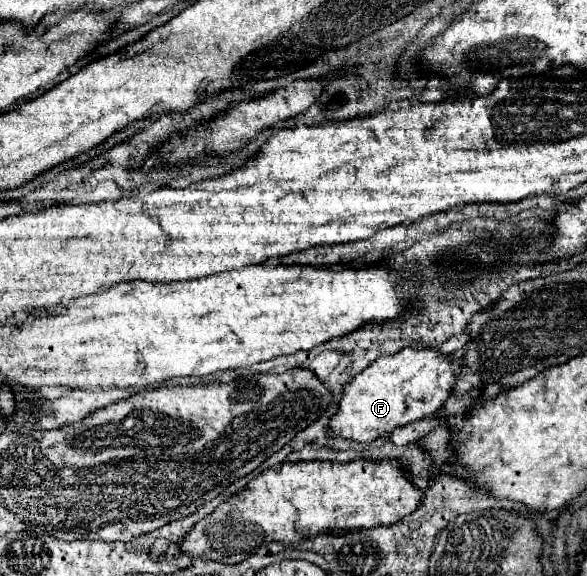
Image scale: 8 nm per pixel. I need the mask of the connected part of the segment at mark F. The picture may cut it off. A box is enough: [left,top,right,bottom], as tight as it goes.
[327,346,455,442]

